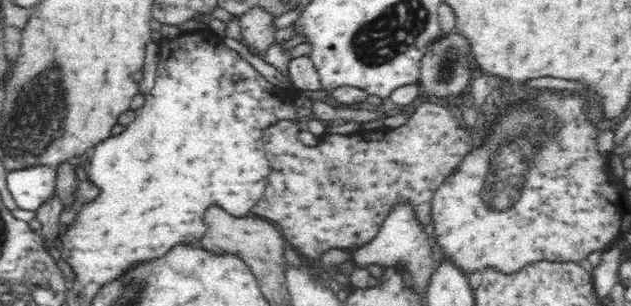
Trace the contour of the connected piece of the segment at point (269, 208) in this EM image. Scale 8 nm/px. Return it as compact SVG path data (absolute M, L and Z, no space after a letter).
M421 100L418 104L416 104L411 117L409 117L403 125L400 125L395 129L371 131L371 133L365 133L365 135L355 135L355 133L353 133L351 136L324 133L321 137L318 137L318 144L316 146L304 145L299 140L298 135L301 129L299 128L298 122L283 119L283 121L279 121L264 130L264 148L266 149L266 158L269 160L271 166L271 173L269 173L269 177L267 177L267 187L265 187L265 193L263 193L263 197L259 199L257 207L255 207L255 209L251 209L251 213L255 213L255 216L257 217L275 221L275 224L279 225L279 229L282 232L284 239L287 241L287 244L299 249L299 251L301 251L301 255L303 255L302 258L309 259L309 261L311 259L321 257L322 253L329 249L360 248L362 245L369 243L375 235L377 235L377 232L379 231L385 216L388 214L388 211L392 208L392 205L399 200L409 200L409 202L413 204L415 214L417 214L417 218L419 218L421 226L424 228L431 219L431 201L434 193L437 191L438 187L443 185L443 182L446 181L459 163L461 163L463 157L465 157L465 155L473 149L473 135L470 130L471 129L467 130L463 122L459 119L459 117L457 117L457 114L447 110L440 104L426 100Z

